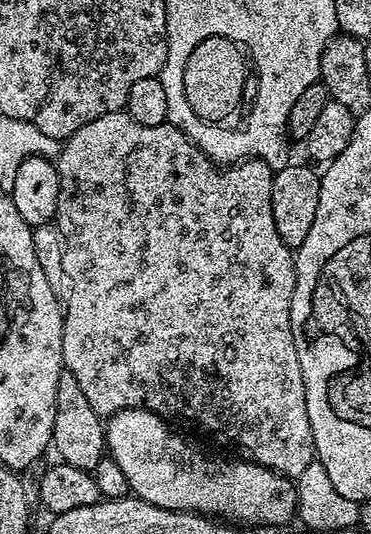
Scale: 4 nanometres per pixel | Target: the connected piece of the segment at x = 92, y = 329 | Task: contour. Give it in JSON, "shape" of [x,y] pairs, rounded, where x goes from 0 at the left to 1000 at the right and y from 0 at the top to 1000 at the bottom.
{"shape":[[[337,206],[283,213],[240,228],[240,236],[218,236],[208,251],[167,264],[146,311],[159,322],[146,418],[175,438],[170,522],[186,534],[170,588],[170,685],[208,708],[240,760],[261,768],[270,783],[305,781],[326,768],[388,764],[442,783],[485,779],[493,787],[528,787],[542,800],[636,824],[687,867],[776,895],[806,893],[822,873],[852,867],[844,798],[833,798],[822,715],[784,609],[795,481],[757,438],[747,438],[747,423],[736,423],[736,316],[685,296],[593,311],[464,232],[380,236]]]}

